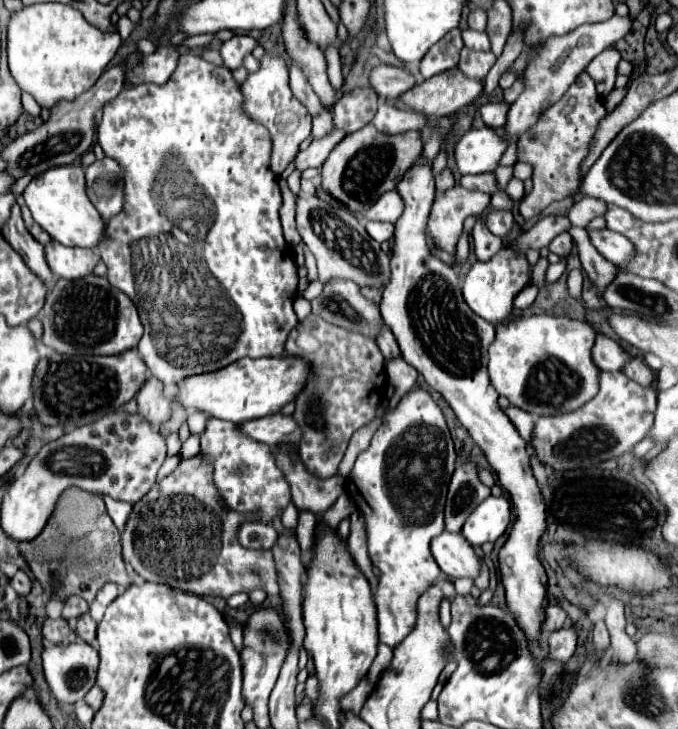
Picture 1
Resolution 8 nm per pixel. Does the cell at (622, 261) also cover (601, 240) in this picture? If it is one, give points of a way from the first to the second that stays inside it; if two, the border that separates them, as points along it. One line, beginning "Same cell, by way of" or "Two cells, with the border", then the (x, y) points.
Same cell, by way of (610, 249)

